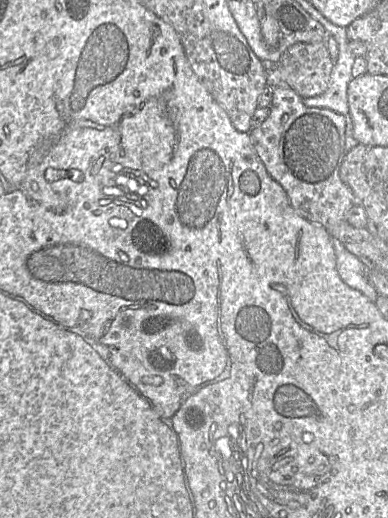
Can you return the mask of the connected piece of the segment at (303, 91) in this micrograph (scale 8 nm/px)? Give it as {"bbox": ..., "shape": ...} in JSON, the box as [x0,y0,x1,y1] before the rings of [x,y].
{"bbox":[274,41,333,98],"shape":[[[325,41],[296,42],[285,50],[274,66],[301,98],[310,98],[328,89],[333,63]]]}

